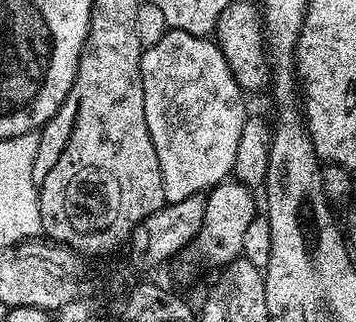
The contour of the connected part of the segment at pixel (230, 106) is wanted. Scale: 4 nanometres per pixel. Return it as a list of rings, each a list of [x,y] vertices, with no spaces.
[[[169,29],[165,31],[162,41],[158,41],[158,45],[143,48],[140,56],[140,72],[142,73],[142,93],[146,101],[146,125],[150,129],[150,137],[154,141],[154,149],[158,153],[158,165],[162,169],[165,200],[169,203],[184,201],[188,197],[207,193],[213,187],[225,182],[233,174],[232,166],[238,150],[238,139],[246,118],[246,111],[244,111],[244,98],[246,98],[246,95],[241,87],[237,85],[232,70],[226,65],[226,57],[220,52],[219,47],[211,38]]]

